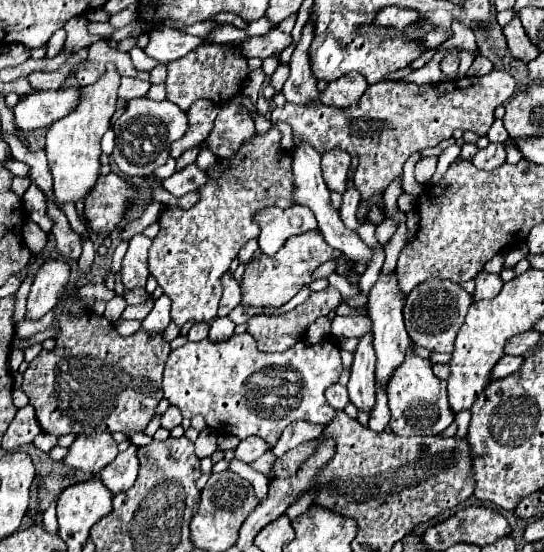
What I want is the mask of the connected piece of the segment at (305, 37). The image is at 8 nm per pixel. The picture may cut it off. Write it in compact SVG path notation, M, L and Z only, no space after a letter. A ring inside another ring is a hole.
M305 23L301 31L301 39L295 45L295 51L291 55L291 77L283 85L283 95L289 103L311 103L319 101L319 91L317 91L317 79L311 75L311 65L307 59L307 51L311 47L313 31L311 23Z

